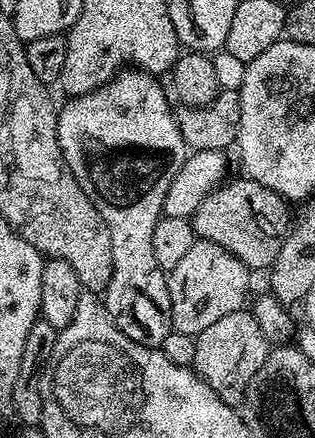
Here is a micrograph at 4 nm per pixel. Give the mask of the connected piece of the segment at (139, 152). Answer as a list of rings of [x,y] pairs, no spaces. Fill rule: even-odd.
[[[123,69],[103,87],[68,98],[67,104],[58,108],[57,141],[61,145],[63,164],[71,170],[73,177],[77,177],[81,189],[85,189],[85,197],[93,201],[97,213],[101,213],[109,229],[113,277],[109,277],[105,292],[108,313],[125,337],[146,347],[162,348],[165,337],[169,337],[173,328],[167,288],[168,272],[157,265],[157,256],[153,254],[153,229],[157,229],[157,221],[164,216],[165,193],[169,193],[169,185],[173,185],[177,169],[181,169],[186,161],[189,148],[181,137],[181,129],[171,107],[172,100],[165,87],[163,92],[159,82],[156,76],[148,72]]]

